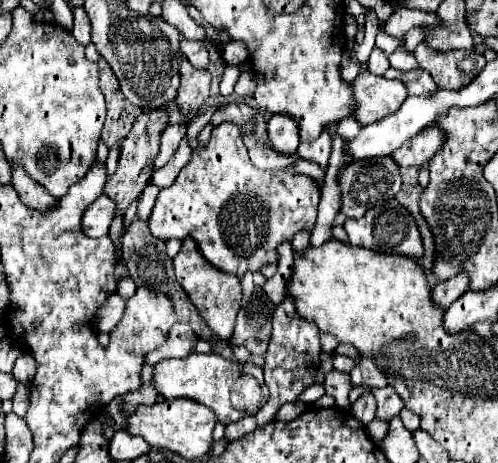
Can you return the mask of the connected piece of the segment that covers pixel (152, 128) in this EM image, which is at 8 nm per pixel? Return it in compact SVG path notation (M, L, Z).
M153 109L153 111L143 111L137 121L133 123L131 133L125 137L125 141L121 143L121 151L119 151L119 163L117 163L117 171L107 179L107 185L103 189L103 193L115 201L115 217L125 215L127 207L141 195L141 191L145 189L145 185L149 183L149 177L153 173L153 159L159 153L159 137L161 131L167 127L167 113L165 109Z

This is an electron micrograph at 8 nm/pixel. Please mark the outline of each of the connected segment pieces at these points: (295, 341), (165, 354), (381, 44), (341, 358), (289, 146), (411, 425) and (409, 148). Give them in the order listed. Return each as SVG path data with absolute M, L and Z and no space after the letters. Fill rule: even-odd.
M285 297L285 301L279 303L273 313L273 335L271 335L271 343L265 355L265 369L263 369L265 385L269 387L269 399L255 415L259 427L271 423L283 403L297 401L301 391L315 383L315 373L319 367L319 353L321 353L321 343L319 343L317 325L313 325L313 321L303 321L291 297Z
M175 323L169 333L167 333L167 341L159 347L159 349L153 349L147 353L145 357L145 363L147 365L155 365L159 363L161 359L169 359L169 357L187 357L193 347L195 347L195 341L197 337L191 335L187 339L181 339L181 323Z
M383 27L377 29L377 37L375 37L375 47L377 47L377 49L381 49L381 51L387 53L387 55L391 55L399 45L401 45L399 39L389 37L389 35L383 31Z
M335 355L335 357L333 357L333 367L335 367L337 371L351 373L351 369L355 367L355 363L353 363L353 359L351 359L351 357L345 357L345 355Z
M273 115L267 121L269 147L281 155L293 155L299 147L299 133L295 121L287 115Z
M403 409L403 411L399 413L399 417L401 417L401 421L403 421L403 427L409 429L411 433L419 427L419 417L417 417L415 413L411 413L409 409Z
M435 125L423 129L419 137L413 137L411 141L403 143L391 157L399 167L411 167L411 165L423 165L427 163L443 145L443 131L435 129Z

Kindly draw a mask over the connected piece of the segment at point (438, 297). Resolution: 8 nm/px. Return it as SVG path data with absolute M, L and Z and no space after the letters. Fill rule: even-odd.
M455 275L453 279L441 281L433 287L433 301L435 305L439 305L441 309L447 309L453 301L457 301L463 293L467 291L467 275Z

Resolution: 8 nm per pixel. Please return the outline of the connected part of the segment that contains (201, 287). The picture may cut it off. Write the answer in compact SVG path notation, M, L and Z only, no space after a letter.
M187 237L183 241L181 251L173 259L173 267L175 267L175 277L177 277L179 285L183 287L183 291L191 299L191 303L197 307L199 315L205 319L205 323L209 325L213 335L217 339L227 341L233 333L235 317L241 309L241 281L237 277L231 277L231 275L215 269L211 263L203 261L203 257L199 255L199 249L197 249L195 241L191 241L191 237Z

